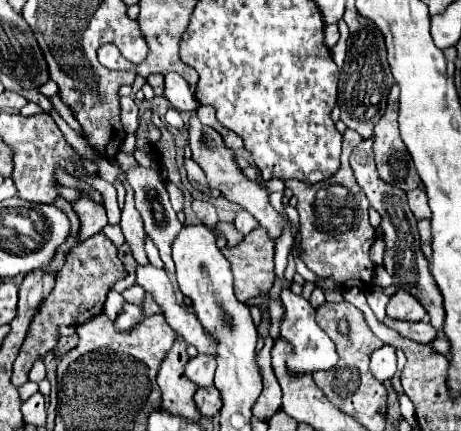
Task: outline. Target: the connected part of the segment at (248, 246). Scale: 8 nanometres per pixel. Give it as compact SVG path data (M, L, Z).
M256 227L236 247L224 247L224 257L232 263L234 291L246 303L270 291L274 283L274 241L264 227Z

